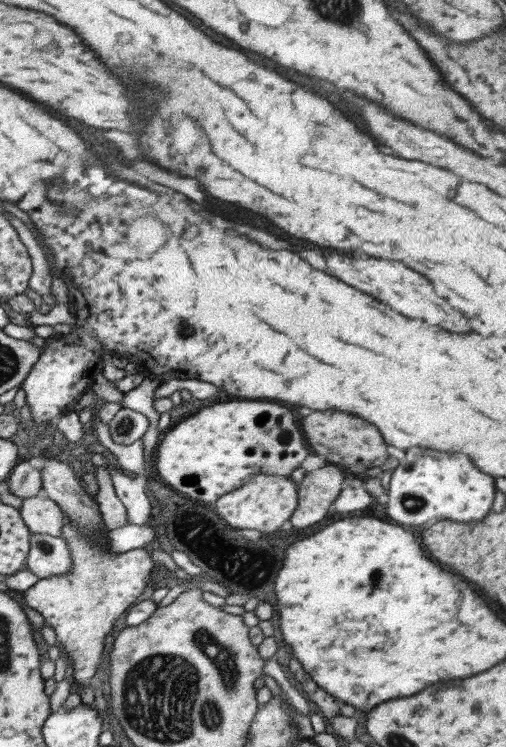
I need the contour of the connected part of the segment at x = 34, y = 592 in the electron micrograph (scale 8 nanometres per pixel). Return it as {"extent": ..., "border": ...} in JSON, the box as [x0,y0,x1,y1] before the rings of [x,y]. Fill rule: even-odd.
{"extent":[23,518,153,689],"border":[[[64,518],[61,538],[64,538],[69,555],[71,570],[63,576],[49,576],[37,579],[23,599],[27,607],[43,617],[44,622],[55,632],[56,639],[63,645],[67,659],[73,661],[72,676],[77,689],[89,686],[103,649],[103,640],[113,627],[119,615],[143,593],[151,582],[153,561],[145,550],[131,549],[127,552],[111,552],[107,548],[107,536],[97,540],[81,534]]]}

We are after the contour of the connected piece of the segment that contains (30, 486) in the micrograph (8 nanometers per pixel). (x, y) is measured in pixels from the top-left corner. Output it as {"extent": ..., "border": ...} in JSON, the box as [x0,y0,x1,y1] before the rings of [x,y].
{"extent":[5,461,42,498],"border":[[[27,461],[16,464],[5,481],[9,492],[13,492],[17,498],[31,498],[42,493],[40,471],[31,467]]]}

